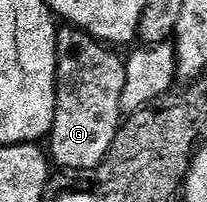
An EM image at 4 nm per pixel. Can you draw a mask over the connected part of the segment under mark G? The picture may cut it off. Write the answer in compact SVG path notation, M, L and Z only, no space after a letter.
M68 24L62 25L57 31L57 99L55 100L55 120L53 121L53 128L47 135L47 153L51 159L54 167L60 168L65 172L78 172L77 170L86 170L92 172L96 170L100 162L107 156L107 152L111 148L111 144L115 140L115 136L119 132L123 115L120 110L120 100L122 99L125 62L122 55L119 56L116 49L110 48L106 43L100 42L97 38L93 38L86 30L78 30L76 26Z

